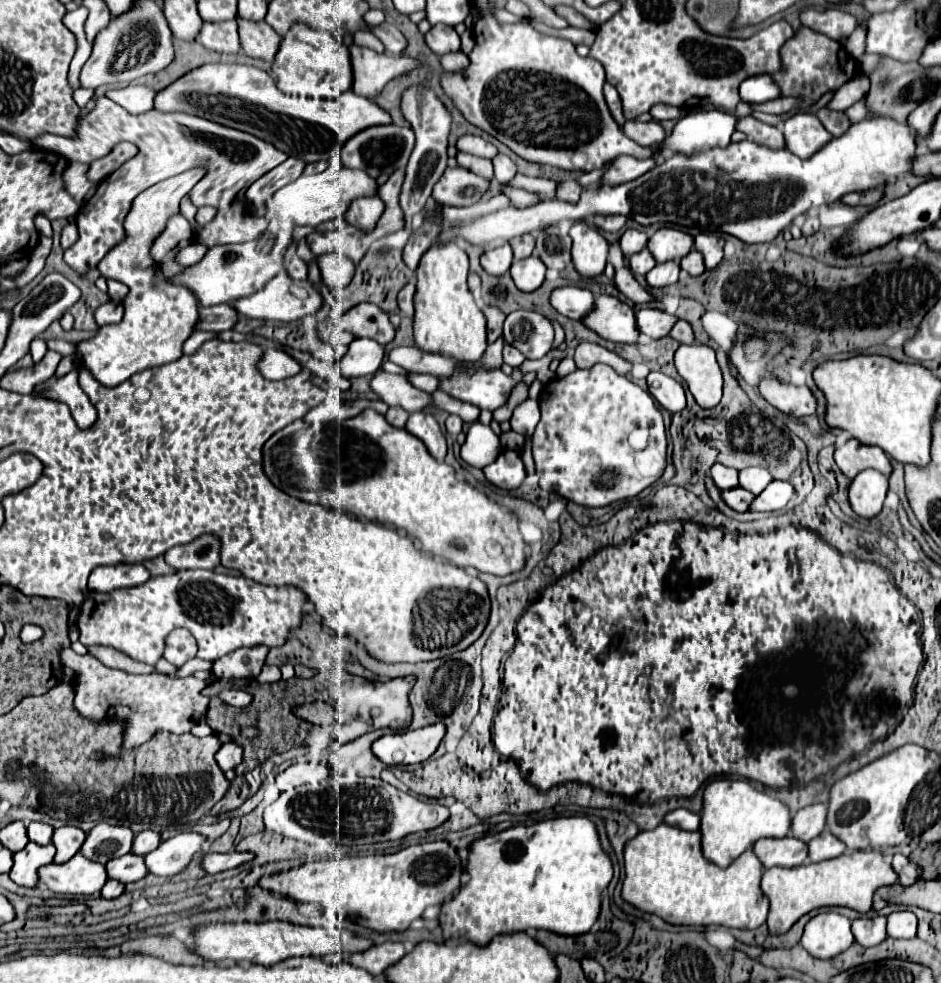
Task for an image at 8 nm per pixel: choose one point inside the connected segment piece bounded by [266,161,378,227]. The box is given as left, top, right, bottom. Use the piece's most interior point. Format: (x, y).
(313, 198)

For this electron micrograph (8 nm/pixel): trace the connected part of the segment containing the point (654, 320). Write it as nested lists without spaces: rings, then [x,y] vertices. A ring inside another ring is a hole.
[[[640,309],[640,311],[636,311],[636,321],[638,321],[640,333],[644,333],[652,339],[662,339],[672,331],[678,317],[668,315],[660,309]]]

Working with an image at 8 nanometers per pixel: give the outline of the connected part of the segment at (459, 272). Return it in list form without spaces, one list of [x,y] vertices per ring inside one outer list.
[[[456,243],[432,245],[416,269],[418,283],[414,295],[414,341],[428,353],[450,355],[460,361],[478,361],[486,351],[486,319],[476,305],[466,277],[468,255]]]

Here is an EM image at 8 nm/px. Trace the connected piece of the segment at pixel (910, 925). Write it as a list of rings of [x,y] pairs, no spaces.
[[[910,911],[888,915],[888,935],[894,939],[912,939],[916,935],[916,927],[918,927],[918,919]]]

